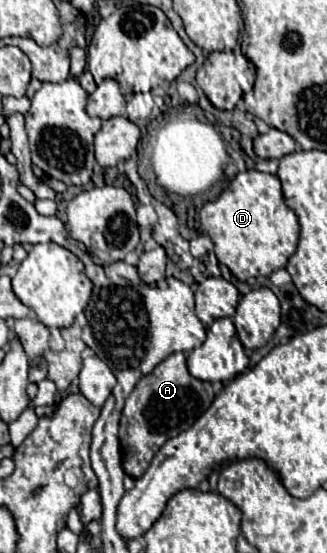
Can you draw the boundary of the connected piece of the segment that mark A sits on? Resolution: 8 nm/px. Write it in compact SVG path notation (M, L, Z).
M183 352L171 354L151 374L141 378L133 388L133 396L125 400L121 414L119 440L125 474L129 474L131 478L139 478L147 470L157 450L173 436L191 428L193 422L211 406L213 398L215 392L211 388L211 382L197 380L189 374L187 358Z

